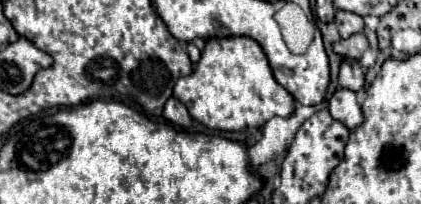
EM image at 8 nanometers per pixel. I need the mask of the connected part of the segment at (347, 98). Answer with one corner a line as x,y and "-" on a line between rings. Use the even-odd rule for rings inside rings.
339,87
327,101
329,113
339,119
341,123
345,123
349,129
357,127
363,123
363,115
361,115
361,107
357,103
357,97
353,91

